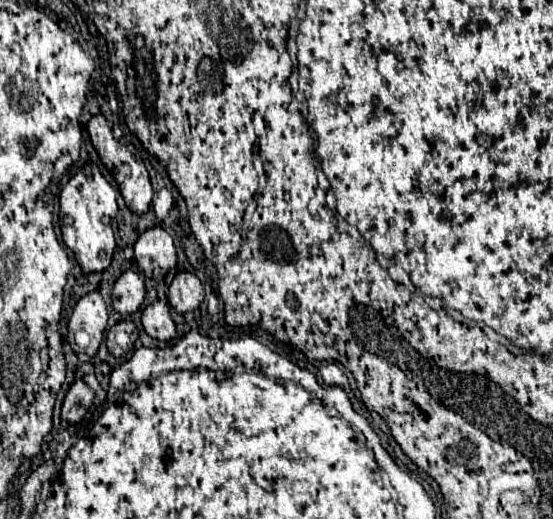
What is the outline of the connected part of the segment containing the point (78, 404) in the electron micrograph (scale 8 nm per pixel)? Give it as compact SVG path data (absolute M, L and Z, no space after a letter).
M76 380L70 390L66 392L64 404L62 404L62 418L70 424L76 424L84 418L88 408L94 402L94 392L90 386L86 386L82 380Z

